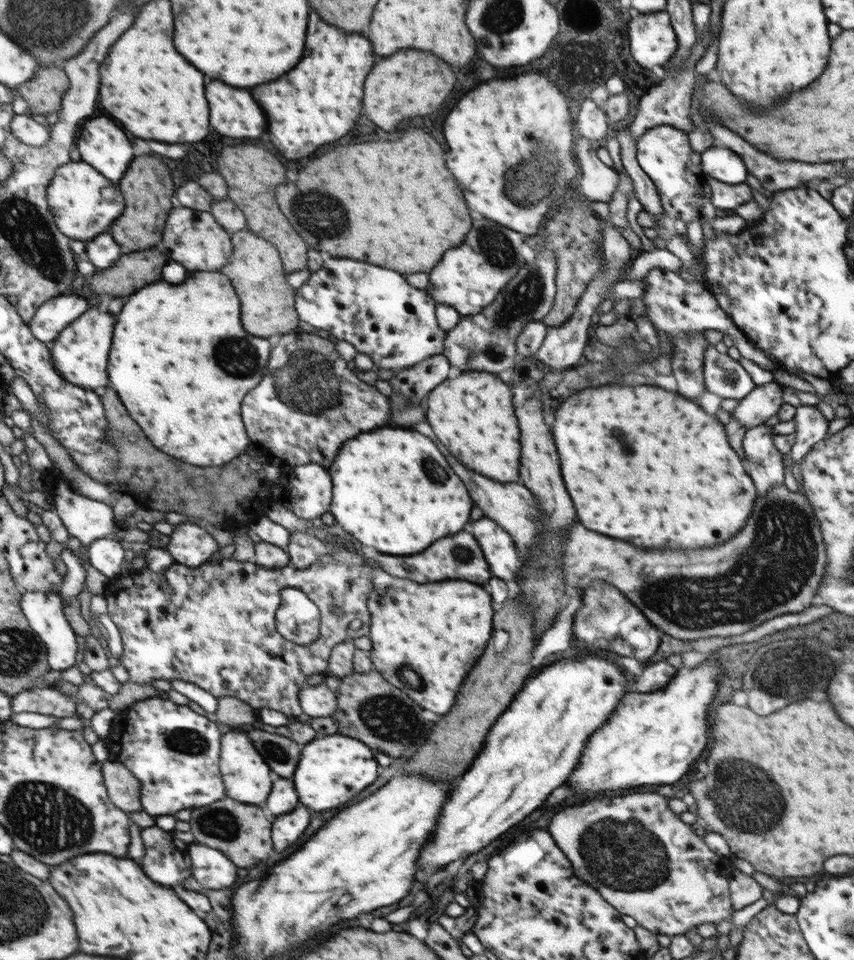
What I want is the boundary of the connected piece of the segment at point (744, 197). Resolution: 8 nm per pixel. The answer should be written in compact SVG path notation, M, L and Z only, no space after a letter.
M707 177L711 189L711 206L715 209L734 210L739 205L751 200L750 188L746 183L727 184L713 177Z

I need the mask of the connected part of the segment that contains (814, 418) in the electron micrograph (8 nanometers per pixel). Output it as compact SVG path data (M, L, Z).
M797 405L792 421L795 422L795 443L790 448L789 456L794 464L803 458L809 448L829 434L828 422L815 405Z

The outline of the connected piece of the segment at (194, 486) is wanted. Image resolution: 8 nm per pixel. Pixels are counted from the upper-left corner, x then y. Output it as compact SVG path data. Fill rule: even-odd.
M109 388L102 396L105 415L109 419L108 439L120 452L117 480L120 481L121 491L135 494L135 498L143 496L143 502L151 504L151 508L162 513L178 512L195 515L208 521L220 530L228 531L231 536L239 530L249 530L249 536L255 541L263 538L253 530L261 518L269 518L269 510L278 501L275 497L278 488L273 487L267 478L267 467L270 460L256 446L247 448L241 456L217 468L201 468L187 462L181 462L157 448L141 430L141 426L129 416L123 406L119 394Z

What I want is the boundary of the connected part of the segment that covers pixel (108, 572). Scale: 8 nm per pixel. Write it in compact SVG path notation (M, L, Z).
M99 538L89 545L88 561L111 581L120 577L123 560L125 560L125 548L115 538Z

